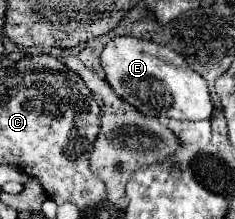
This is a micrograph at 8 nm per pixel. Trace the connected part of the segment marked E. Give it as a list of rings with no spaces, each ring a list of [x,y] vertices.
[[[115,37],[101,55],[101,65],[111,89],[137,107],[143,115],[169,119],[211,119],[213,103],[207,81],[193,71],[187,61],[159,43],[141,41],[135,37]]]

